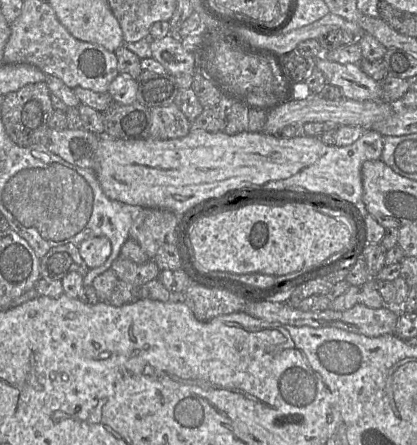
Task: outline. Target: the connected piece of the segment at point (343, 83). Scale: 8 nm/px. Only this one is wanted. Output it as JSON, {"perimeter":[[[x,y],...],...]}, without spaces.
{"perimeter":[[[322,55],[312,60],[312,67],[325,75],[328,84],[339,87],[344,98],[383,100],[380,82],[366,75],[358,64],[340,64]]]}

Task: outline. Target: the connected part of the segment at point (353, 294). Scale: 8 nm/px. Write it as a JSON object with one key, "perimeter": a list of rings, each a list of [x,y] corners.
{"perimeter":[[[369,279],[362,285],[349,286],[348,290],[330,303],[329,309],[345,311],[356,305],[379,309],[384,306],[382,296],[375,286],[375,279]]]}

